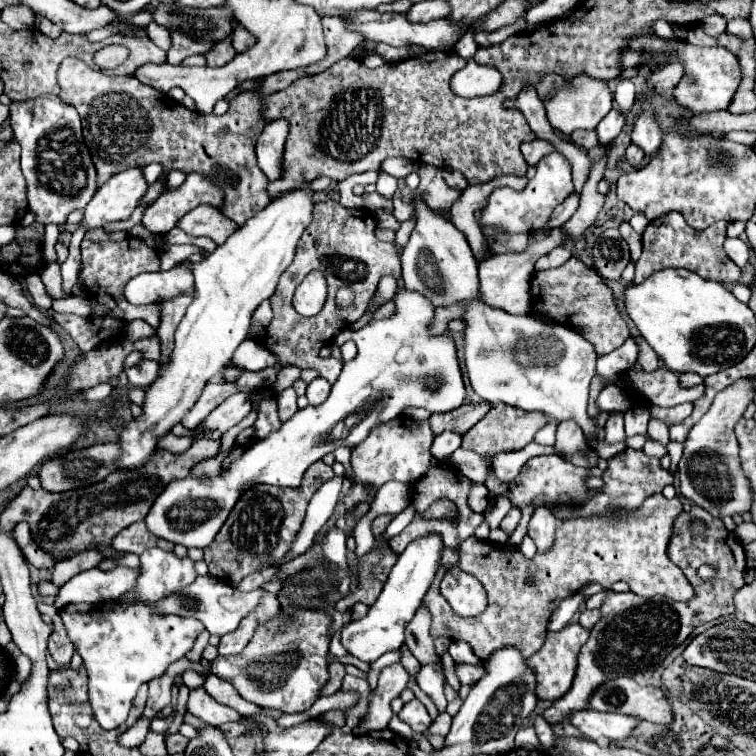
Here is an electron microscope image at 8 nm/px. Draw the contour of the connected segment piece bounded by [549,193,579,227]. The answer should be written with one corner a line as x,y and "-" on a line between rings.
573,193
573,195
569,195
569,197
565,199
563,205
559,205
559,207
553,211
553,217
551,217
549,227
561,227
565,221
571,219
571,215
577,211
577,207
579,207
579,195

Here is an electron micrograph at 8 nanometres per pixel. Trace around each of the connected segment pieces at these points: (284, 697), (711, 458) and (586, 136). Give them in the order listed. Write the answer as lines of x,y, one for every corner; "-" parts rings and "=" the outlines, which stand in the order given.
281,609
275,619
255,629
253,639
239,655
217,657
211,663
213,675
237,683
237,691
249,703
283,713
307,711
319,697
329,679
327,653
331,643
333,617
315,609
=
739,379
737,383
733,383
731,387
723,389
719,395
715,395
709,411
693,425
693,429
687,435
687,443
683,443
683,457
679,461
679,493
681,497
687,497
689,501
693,501
695,505
707,509
713,517
725,517
725,515
737,515
743,511
749,511
751,507
751,487
747,477
741,471
741,463
739,463
739,445
733,433
735,423
743,417
747,405
753,401
753,389
751,389
753,379
=
573,131
571,133
571,141
581,147
581,149
591,149
595,145
599,145
599,137
597,137
597,131

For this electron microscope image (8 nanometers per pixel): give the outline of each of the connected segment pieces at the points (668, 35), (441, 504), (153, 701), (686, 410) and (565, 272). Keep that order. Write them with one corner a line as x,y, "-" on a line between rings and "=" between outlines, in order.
663,20
656,21
653,24
653,29
655,33
662,39
674,43
677,40
681,40
678,36
675,35
671,26
=
439,499
433,503
433,507
429,507
425,513
423,513
425,519
453,519
457,517
457,511
455,511
455,503
451,503
449,499
=
188,659
175,661
162,676
154,678
148,683
148,700
140,719
154,718
155,713
172,702
173,677
175,677
177,673
183,673
183,671
189,669
189,667
191,667
191,669
197,669
203,677
207,677
205,671
203,671
203,667
201,667
201,663
=
689,403
679,405
679,407
673,407
673,409
661,409
661,407
651,405
651,417
659,417
667,425
669,423
679,423
683,419
683,415
689,415
691,411
693,411
693,405
689,405
=
571,257
561,267
551,271
535,271
531,275
531,315
547,317
553,323
571,325
579,329
585,339
595,347
597,355
611,353
615,347
623,345
629,337
629,327
621,313
617,311
611,287
597,275
595,269
587,267
577,257

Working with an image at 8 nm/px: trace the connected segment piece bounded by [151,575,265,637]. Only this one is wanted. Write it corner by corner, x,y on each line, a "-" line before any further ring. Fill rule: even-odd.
211,575
207,577
197,577
189,587
185,587
183,591
177,591
175,595
169,595
167,599
161,599
159,603
155,603
155,607
151,611
155,611
157,615
179,615
179,617
195,617
199,619
205,629
213,635
225,635
237,629
239,621
247,615
247,611
251,611
259,599
265,595
265,591
261,589
253,589
249,593
241,593
237,589
233,589
229,583
223,583
221,579
215,579

